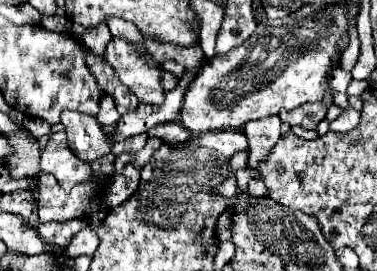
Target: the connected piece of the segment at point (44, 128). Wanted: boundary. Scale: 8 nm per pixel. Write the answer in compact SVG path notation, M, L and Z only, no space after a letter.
M27 118L27 122L23 122L23 128L27 128L27 132L31 132L33 138L41 138L41 136L49 136L51 134L51 126L43 120L37 118Z

